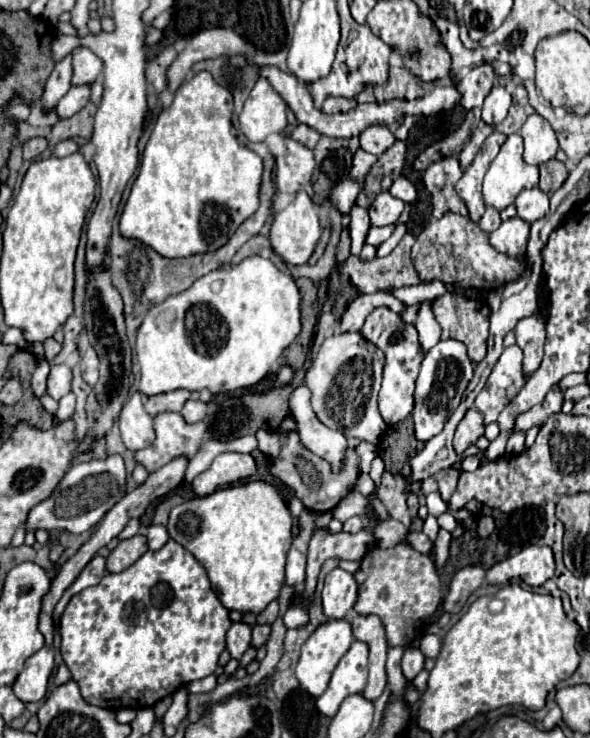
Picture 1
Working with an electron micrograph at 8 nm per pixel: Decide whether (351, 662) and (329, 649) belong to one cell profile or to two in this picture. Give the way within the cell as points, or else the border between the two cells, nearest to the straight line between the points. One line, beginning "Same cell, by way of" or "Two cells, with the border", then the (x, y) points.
Two cells, with the border (317, 698), (328, 688), (328, 683), (336, 665), (348, 652), (348, 649), (350, 649), (355, 640)

